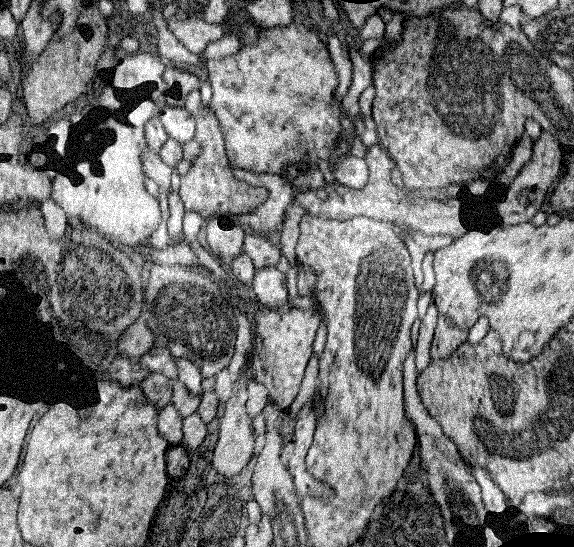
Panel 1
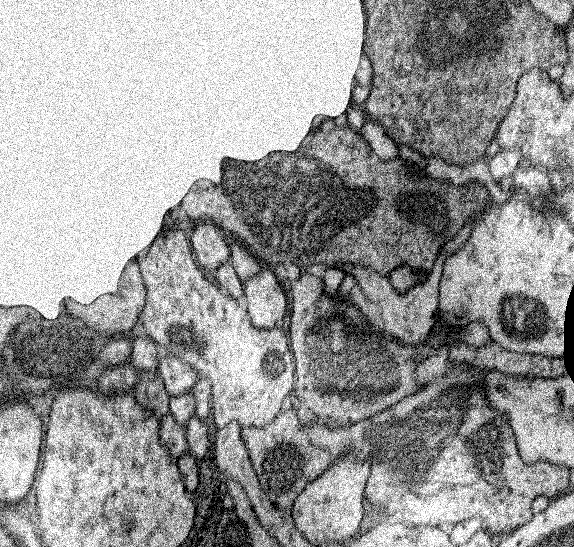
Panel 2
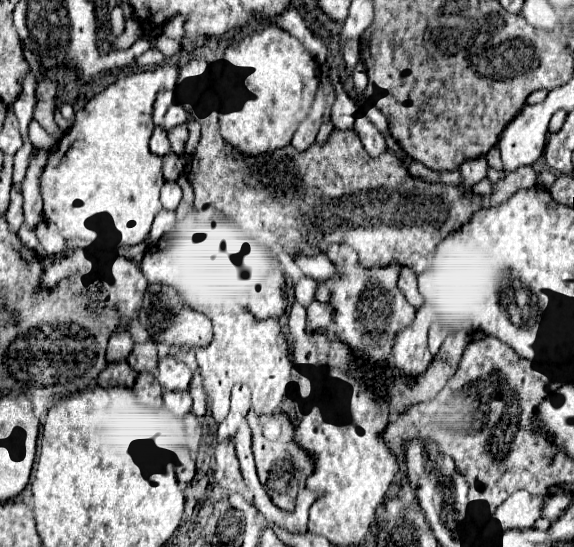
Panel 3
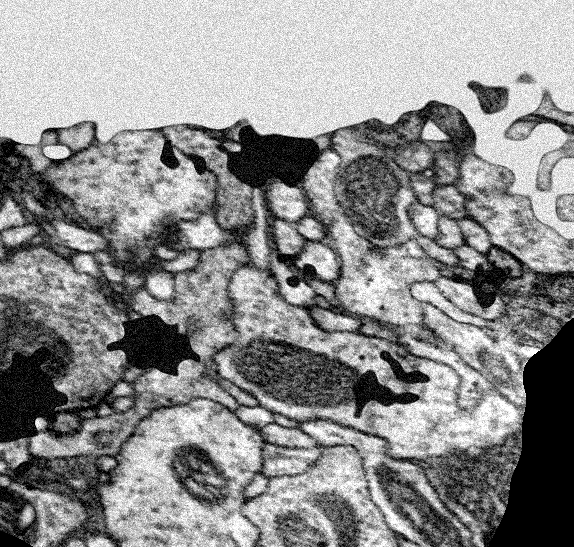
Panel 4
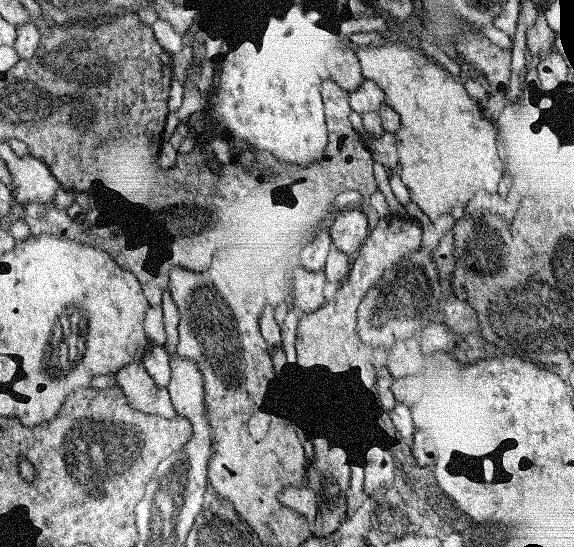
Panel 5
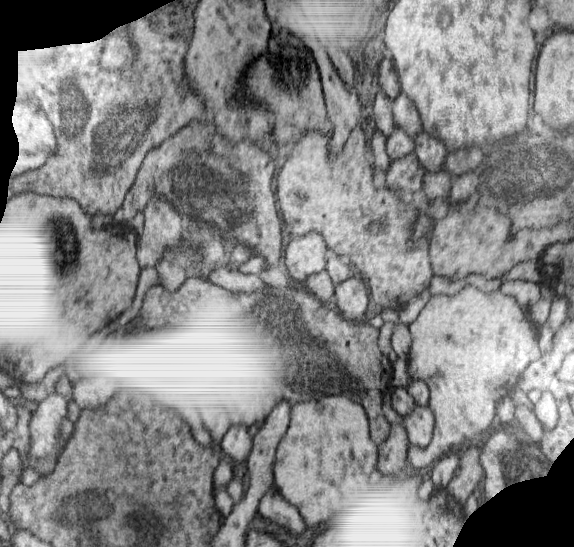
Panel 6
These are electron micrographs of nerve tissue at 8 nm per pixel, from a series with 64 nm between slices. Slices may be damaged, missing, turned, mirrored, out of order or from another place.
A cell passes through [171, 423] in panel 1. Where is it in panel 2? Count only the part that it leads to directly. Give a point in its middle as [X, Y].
[174, 437]

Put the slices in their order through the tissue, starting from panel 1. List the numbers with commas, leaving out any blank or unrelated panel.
1, 4, 5, 3, 6, 2

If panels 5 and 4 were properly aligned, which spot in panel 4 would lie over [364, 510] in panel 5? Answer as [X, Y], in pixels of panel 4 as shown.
[516, 343]

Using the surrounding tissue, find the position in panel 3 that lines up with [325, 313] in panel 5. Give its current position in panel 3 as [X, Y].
[248, 321]

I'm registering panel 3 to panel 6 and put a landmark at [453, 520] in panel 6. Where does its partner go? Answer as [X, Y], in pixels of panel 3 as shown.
[138, 2]

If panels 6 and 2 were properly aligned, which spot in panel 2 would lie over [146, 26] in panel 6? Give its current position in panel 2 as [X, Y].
[404, 508]

